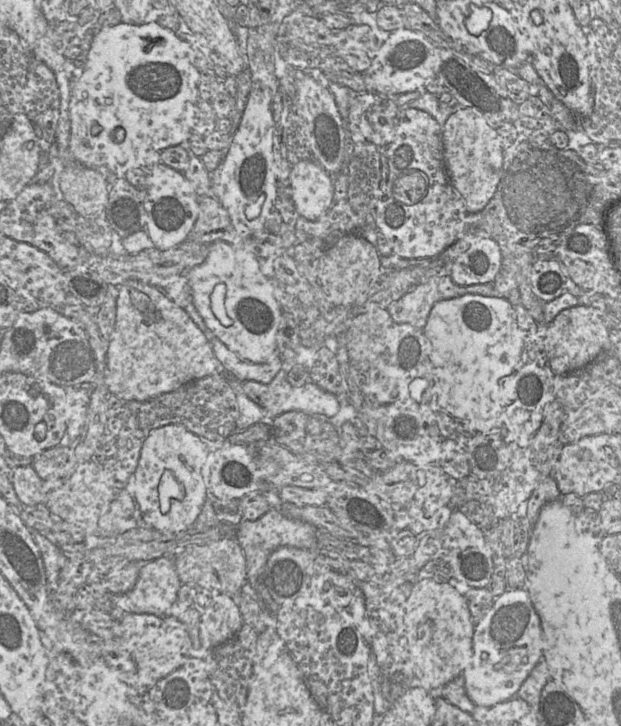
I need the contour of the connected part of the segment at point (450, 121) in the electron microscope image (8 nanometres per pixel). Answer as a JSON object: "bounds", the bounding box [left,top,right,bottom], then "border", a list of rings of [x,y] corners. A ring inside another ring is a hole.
{"bounds":[442,108,503,211],"border":[[[461,108],[451,114],[442,127],[445,169],[462,196],[466,210],[481,211],[494,196],[503,169],[503,152],[495,125],[476,108]]]}

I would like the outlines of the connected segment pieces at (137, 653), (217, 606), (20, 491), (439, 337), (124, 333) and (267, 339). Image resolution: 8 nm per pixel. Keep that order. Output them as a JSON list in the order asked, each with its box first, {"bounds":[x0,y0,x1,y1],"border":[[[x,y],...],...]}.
[{"bounds":[110,613,192,688],"border":[[[127,613],[120,621],[120,637],[110,639],[119,641],[130,653],[138,672],[138,687],[151,688],[159,679],[167,676],[191,657],[192,642],[185,626],[166,615]]]},{"bounds":[199,593,244,651],"border":[[[213,593],[209,603],[200,610],[199,638],[203,651],[231,639],[244,623],[235,598],[227,594]]]},{"bounds":[7,465,43,505],"border":[[[31,465],[13,468],[8,466],[7,476],[22,504],[37,505],[42,502],[43,480]]]},{"bounds":[422,294,544,478],"border":[[[473,294],[436,302],[422,331],[432,350],[438,350],[443,357],[440,390],[432,398],[431,408],[436,414],[448,413],[470,431],[481,432],[476,433],[467,446],[473,475],[478,478],[500,476],[513,457],[512,449],[494,430],[495,425],[503,425],[499,423],[504,420],[501,410],[508,405],[503,397],[503,381],[527,362],[528,355],[544,352],[540,348],[540,337],[525,344],[514,306],[505,297]]]},{"bounds":[105,281,222,401],"border":[[[127,281],[119,286],[116,322],[107,347],[105,383],[117,398],[144,401],[222,372],[206,335],[162,289]]]},{"bounds":[186,241,282,384],"border":[[[215,241],[209,245],[204,262],[190,268],[186,277],[193,304],[213,336],[237,357],[259,363],[250,368],[247,376],[253,377],[253,381],[269,384],[282,366],[276,345],[282,311],[270,280],[260,271],[257,258],[229,242]]]}]

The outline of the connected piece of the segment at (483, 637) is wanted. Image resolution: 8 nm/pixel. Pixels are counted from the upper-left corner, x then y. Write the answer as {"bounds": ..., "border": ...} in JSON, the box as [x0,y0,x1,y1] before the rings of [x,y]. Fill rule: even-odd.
{"bounds":[463,587,543,707],"border":[[[522,587],[507,589],[494,598],[492,606],[479,621],[475,621],[473,635],[473,656],[463,671],[465,689],[470,700],[477,707],[492,707],[513,698],[523,682],[539,661],[543,660],[543,633],[541,620],[537,614],[528,591]]]}

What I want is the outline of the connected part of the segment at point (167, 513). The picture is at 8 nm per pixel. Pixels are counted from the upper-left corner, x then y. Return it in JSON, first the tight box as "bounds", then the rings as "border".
{"bounds":[134,424,211,533],"border":[[[168,424],[149,433],[134,472],[134,501],[148,524],[162,532],[178,533],[195,523],[207,500],[201,471],[211,451],[206,441],[181,424]]]}

